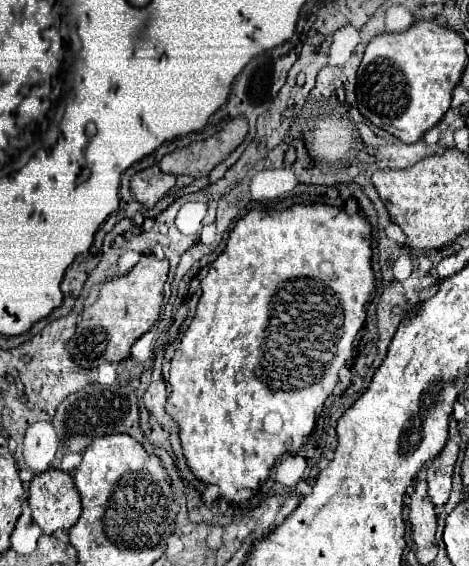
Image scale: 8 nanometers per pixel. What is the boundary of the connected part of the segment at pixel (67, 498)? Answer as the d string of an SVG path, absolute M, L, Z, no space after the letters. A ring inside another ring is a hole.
M46 470L44 474L36 474L30 482L30 498L28 498L30 510L32 510L32 518L34 522L42 528L44 534L54 534L56 530L70 530L82 512L80 506L80 496L78 490L74 486L74 480L68 472L62 470Z

